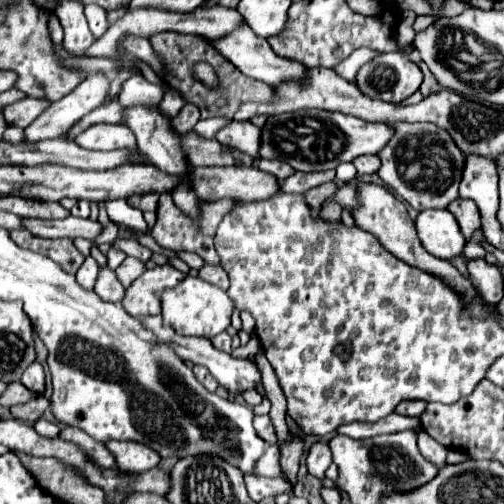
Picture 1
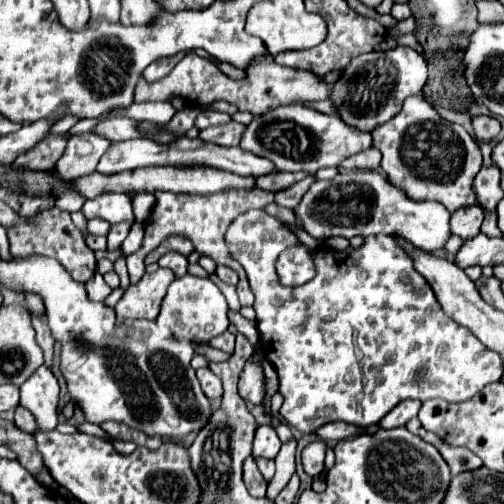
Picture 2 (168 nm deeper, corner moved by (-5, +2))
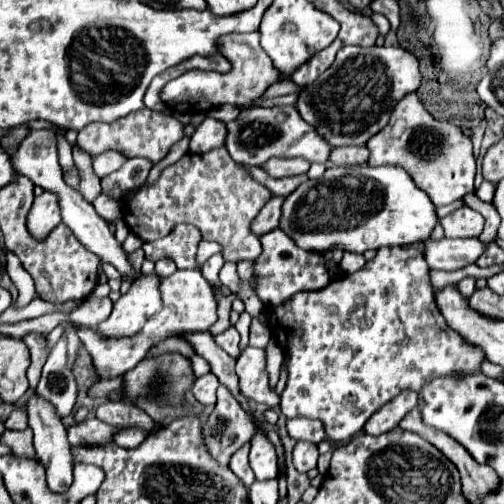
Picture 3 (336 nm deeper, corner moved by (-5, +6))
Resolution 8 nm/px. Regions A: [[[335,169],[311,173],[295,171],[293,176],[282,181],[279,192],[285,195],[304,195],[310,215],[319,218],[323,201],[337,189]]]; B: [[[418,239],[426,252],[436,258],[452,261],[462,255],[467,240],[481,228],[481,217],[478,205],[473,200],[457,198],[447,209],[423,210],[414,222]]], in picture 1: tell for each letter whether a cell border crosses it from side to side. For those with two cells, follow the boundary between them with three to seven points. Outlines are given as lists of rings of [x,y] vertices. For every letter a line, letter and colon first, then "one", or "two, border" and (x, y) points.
A: two, border (333, 181), (311, 188), (303, 194)
B: two, border (446, 209), (453, 215), (458, 230), (467, 239)

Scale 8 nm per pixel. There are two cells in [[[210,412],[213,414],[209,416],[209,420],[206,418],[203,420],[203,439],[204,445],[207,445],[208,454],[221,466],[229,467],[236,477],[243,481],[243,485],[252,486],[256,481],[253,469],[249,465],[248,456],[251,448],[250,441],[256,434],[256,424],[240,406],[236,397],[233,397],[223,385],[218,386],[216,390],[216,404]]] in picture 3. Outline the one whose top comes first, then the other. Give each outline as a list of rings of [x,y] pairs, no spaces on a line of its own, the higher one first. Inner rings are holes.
[[[225,386],[216,390],[216,404],[209,420],[203,420],[203,439],[208,454],[221,466],[228,467],[231,455],[253,439],[256,424]]]
[[[247,442],[244,446],[241,446],[233,455],[228,467],[236,474],[236,477],[243,481],[243,485],[250,487],[254,484],[255,475],[253,469],[249,465],[248,456],[250,454],[251,444]]]

